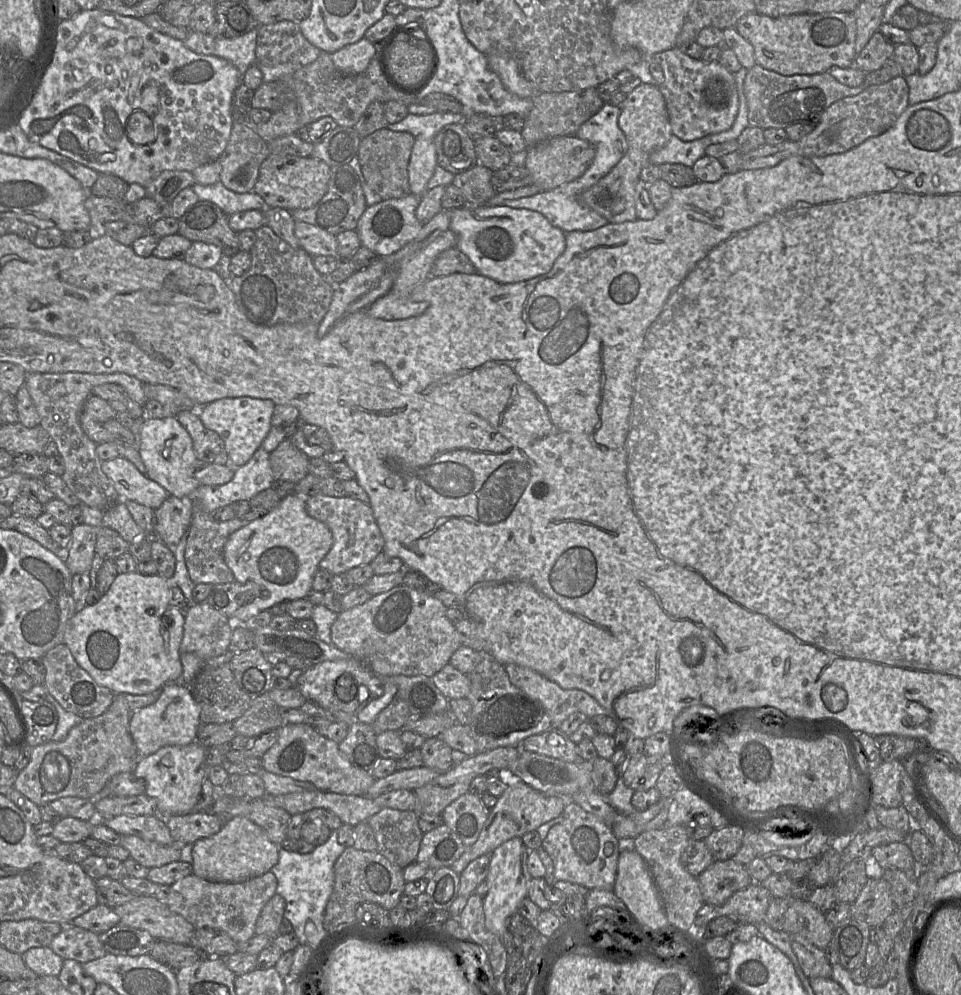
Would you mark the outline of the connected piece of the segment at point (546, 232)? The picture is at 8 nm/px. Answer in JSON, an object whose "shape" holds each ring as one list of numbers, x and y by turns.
{"shape":[[464,206,451,210,450,230,457,236,456,247,466,254,477,273,499,283,516,283,546,274,566,247,566,232,552,225,540,212,509,206]]}

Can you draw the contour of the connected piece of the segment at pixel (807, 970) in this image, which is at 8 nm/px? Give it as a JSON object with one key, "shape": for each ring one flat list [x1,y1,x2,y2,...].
{"shape":[[790,934,790,942,806,977,831,978,832,965,827,960,824,949,816,947,801,935]]}

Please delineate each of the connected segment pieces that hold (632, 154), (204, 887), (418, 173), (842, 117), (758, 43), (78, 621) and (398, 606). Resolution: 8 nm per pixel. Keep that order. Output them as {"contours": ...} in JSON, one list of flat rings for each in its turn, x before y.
{"contours":[[[641,83,627,94,618,119,626,136,628,150,616,166,597,183,579,196,579,201,605,217,610,223,622,223,637,219,635,188,641,170,651,164,650,155,662,148,672,135,665,99,656,84]],[[272,871,241,882,213,882,192,873,171,884,168,897,161,901,196,930,220,930,236,943,243,943,255,935,257,918,265,904,276,894,276,888,277,879]],[[415,138,408,166,411,194,423,196,435,172,437,153,433,139]],[[900,75,889,81,871,85,855,96,842,98,831,104,820,117,813,130,798,141,786,139,777,145,764,144,742,154,741,169,754,170,769,168,791,156,827,156,844,153,890,129,909,106,909,87,905,76]],[[832,11,770,17,757,12,742,16,735,29,754,48,756,64,779,74,824,73,831,66,848,68,856,57,856,21,852,13]],[[118,574,109,590,93,605,86,605,67,622,63,643,74,659,101,686,114,694,144,695,174,683,182,674,180,645,185,612,173,604,171,582,159,574]],[[404,585,396,586,387,592,372,596,368,601,361,605,355,606,348,610,341,611,331,626,331,641,335,647,349,654,352,659,358,661,361,666,370,670,378,677,390,677,396,675,424,675,432,677,449,663,452,654,461,646,458,634,455,629,455,625,447,618,446,610,447,607,439,599,435,598,430,594]]]}

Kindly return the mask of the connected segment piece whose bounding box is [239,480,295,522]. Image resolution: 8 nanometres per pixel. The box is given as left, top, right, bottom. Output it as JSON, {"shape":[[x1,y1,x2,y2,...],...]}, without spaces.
{"shape":[[273,480,269,488,259,492,250,499,249,512,239,519,251,522,263,517,276,508,286,496,295,494,294,492,294,483]]}

